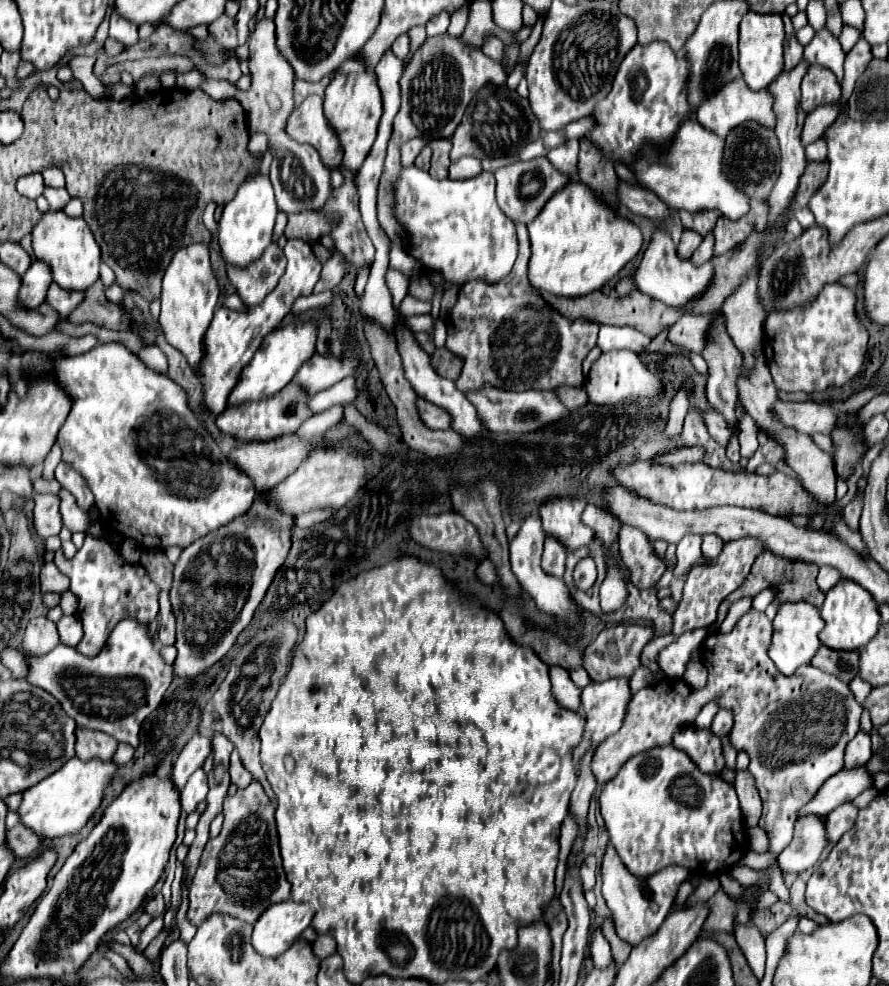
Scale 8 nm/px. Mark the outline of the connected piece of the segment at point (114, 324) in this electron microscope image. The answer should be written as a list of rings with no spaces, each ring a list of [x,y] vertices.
[[[101,279],[97,283],[93,283],[87,291],[85,297],[81,301],[81,305],[69,313],[67,321],[71,323],[95,323],[99,327],[107,327],[107,329],[119,329],[119,331],[131,331],[131,327],[125,323],[121,309],[115,303],[107,303],[105,295],[103,295],[103,283]]]

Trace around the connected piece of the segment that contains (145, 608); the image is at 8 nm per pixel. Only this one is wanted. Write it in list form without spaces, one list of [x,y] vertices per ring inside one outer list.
[[[87,535],[83,547],[75,553],[73,559],[65,559],[61,551],[55,553],[55,565],[59,571],[63,571],[67,577],[71,577],[71,591],[79,599],[79,617],[83,621],[85,635],[81,643],[75,647],[79,653],[93,657],[101,651],[101,645],[105,645],[105,639],[113,631],[113,625],[121,621],[123,617],[133,617],[141,623],[149,623],[157,617],[159,611],[159,587],[149,579],[147,571],[135,563],[127,563],[105,539]]]

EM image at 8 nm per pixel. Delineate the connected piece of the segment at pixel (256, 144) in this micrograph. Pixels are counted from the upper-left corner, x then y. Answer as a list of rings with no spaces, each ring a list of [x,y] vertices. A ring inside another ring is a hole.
[[[255,133],[251,136],[247,149],[256,157],[262,157],[267,151],[267,136],[263,133]]]

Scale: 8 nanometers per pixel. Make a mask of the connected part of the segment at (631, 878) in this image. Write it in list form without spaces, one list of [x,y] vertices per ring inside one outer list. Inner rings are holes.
[[[609,845],[603,857],[603,897],[611,911],[615,933],[619,935],[619,939],[627,941],[629,945],[637,945],[645,937],[653,935],[665,921],[673,905],[673,895],[677,894],[680,885],[687,880],[689,874],[689,870],[684,867],[669,866],[652,876],[639,879],[633,873],[629,873],[629,869],[625,869],[623,861]]]

